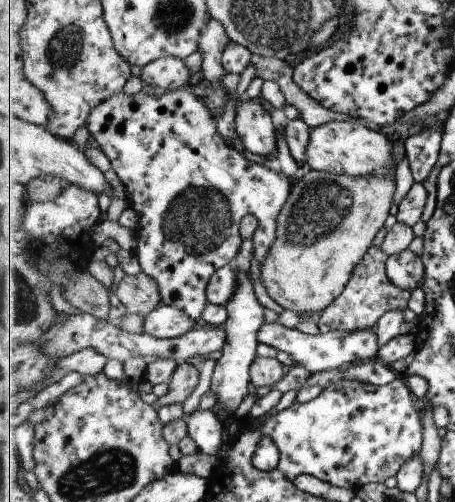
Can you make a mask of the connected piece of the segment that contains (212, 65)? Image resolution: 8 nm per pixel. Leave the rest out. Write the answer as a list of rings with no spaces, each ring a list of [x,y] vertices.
[[[211,17],[202,30],[199,52],[203,55],[202,76],[213,83],[213,86],[216,82],[219,84],[219,78],[227,73],[222,65],[222,56],[231,41],[224,24]]]

